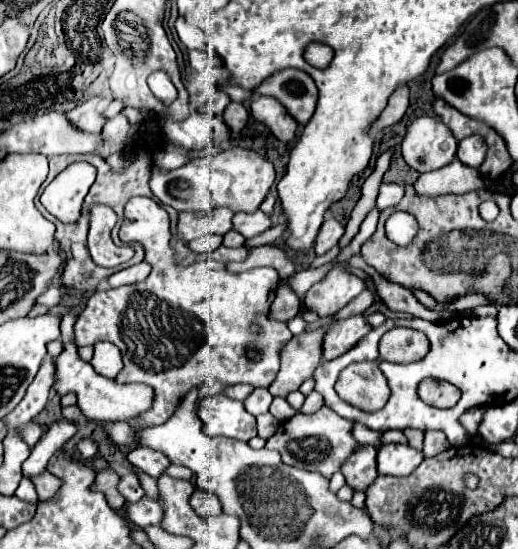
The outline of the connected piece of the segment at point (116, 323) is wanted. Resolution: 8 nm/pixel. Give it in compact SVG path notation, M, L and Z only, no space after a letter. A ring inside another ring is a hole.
M132 198L124 208L124 216L126 222L120 228L120 236L124 242L140 242L144 246L146 250L144 260L152 266L152 272L144 282L94 292L74 324L74 344L78 348L88 344L92 346L100 340L116 344L122 352L124 362L124 374L118 374L116 382L120 384L138 382L152 386L154 390L152 410L146 410L144 414L140 414L140 418L132 418L130 426L144 428L164 424L174 414L180 396L184 396L194 386L214 382L214 378L226 384L248 382L252 386L268 388L280 370L280 348L292 338L286 322L278 322L268 316L278 286L276 270L264 266L264 268L250 268L246 272L230 272L224 262L216 262L210 258L194 262L192 266L180 266L174 260L176 252L170 244L172 240L170 216L158 202L154 202L152 198ZM252 322L262 326L262 336L258 336L256 340L252 340L252 336L246 336L246 328ZM248 348L256 348L260 356L256 360L248 358Z

